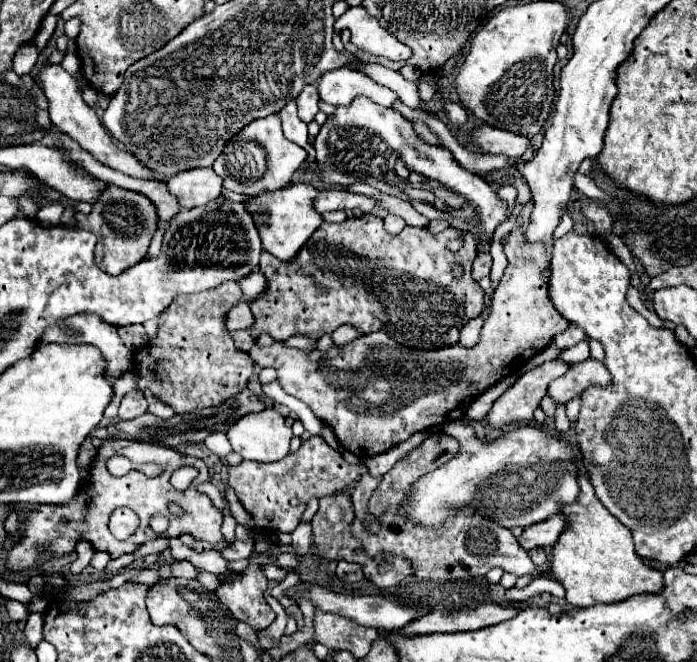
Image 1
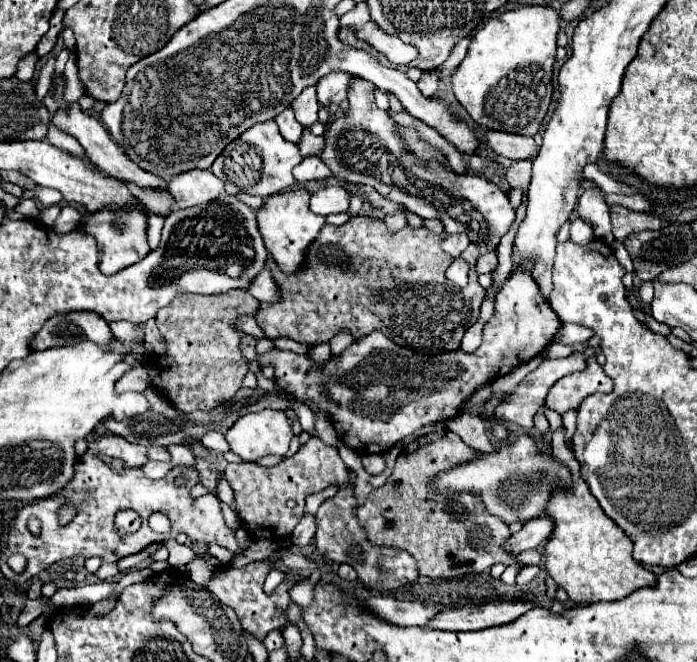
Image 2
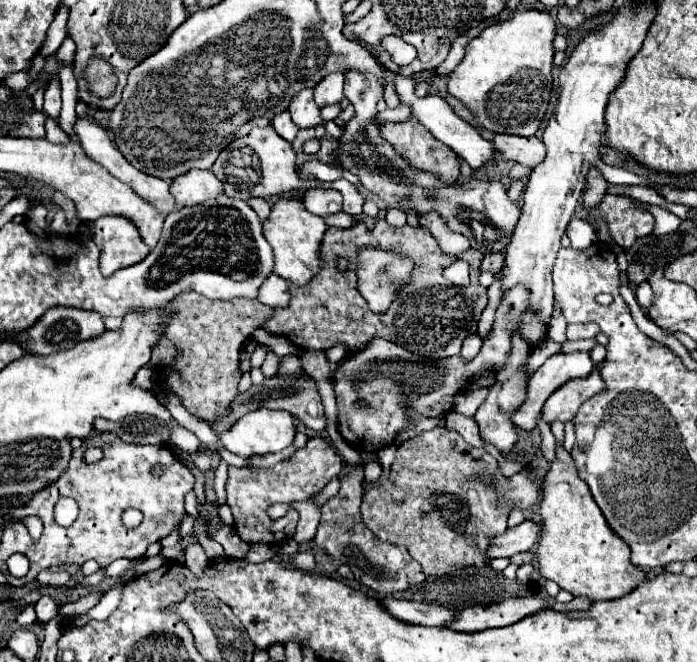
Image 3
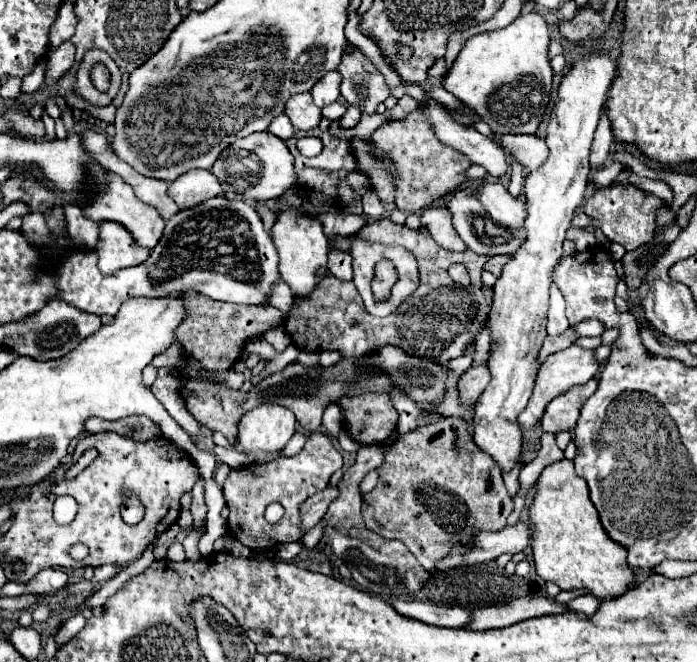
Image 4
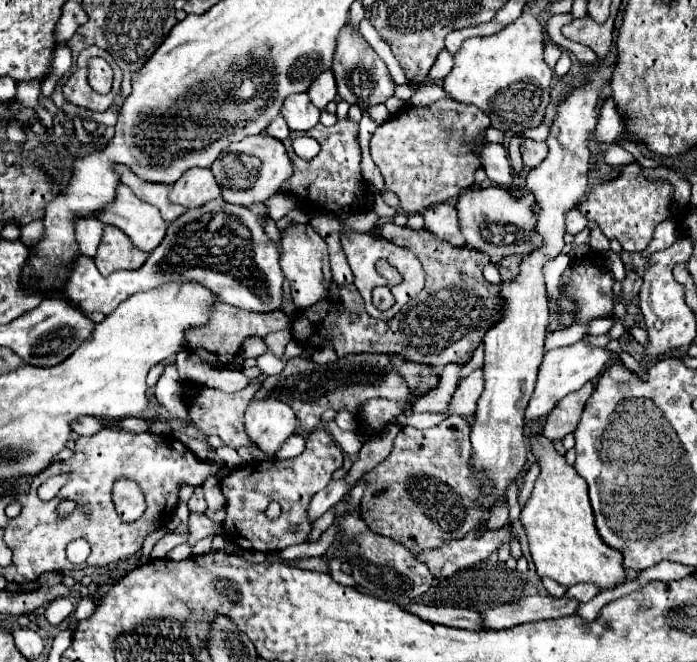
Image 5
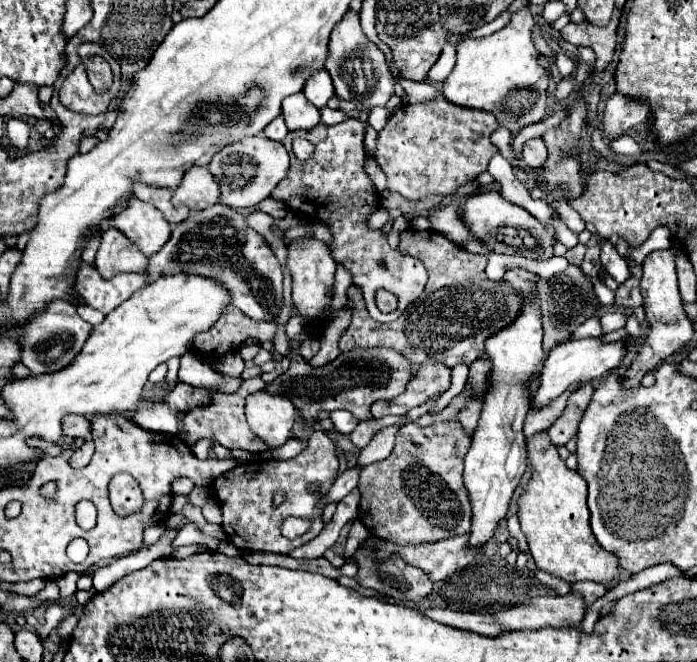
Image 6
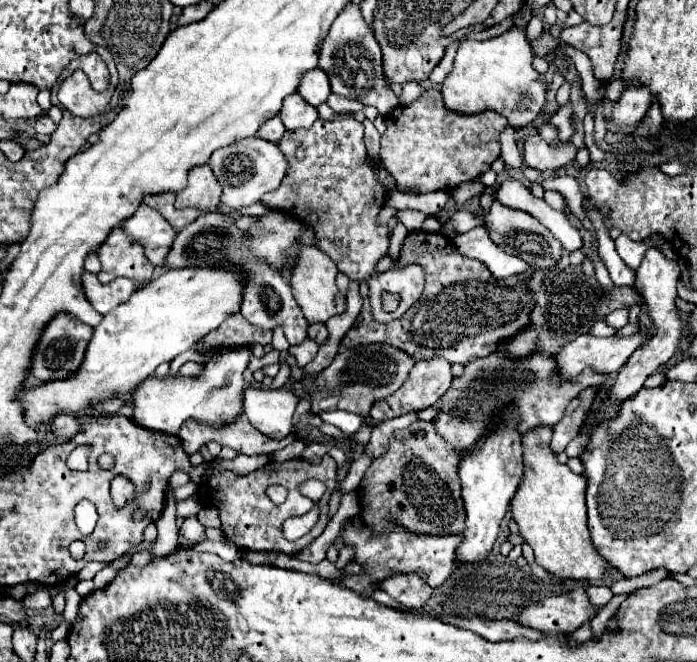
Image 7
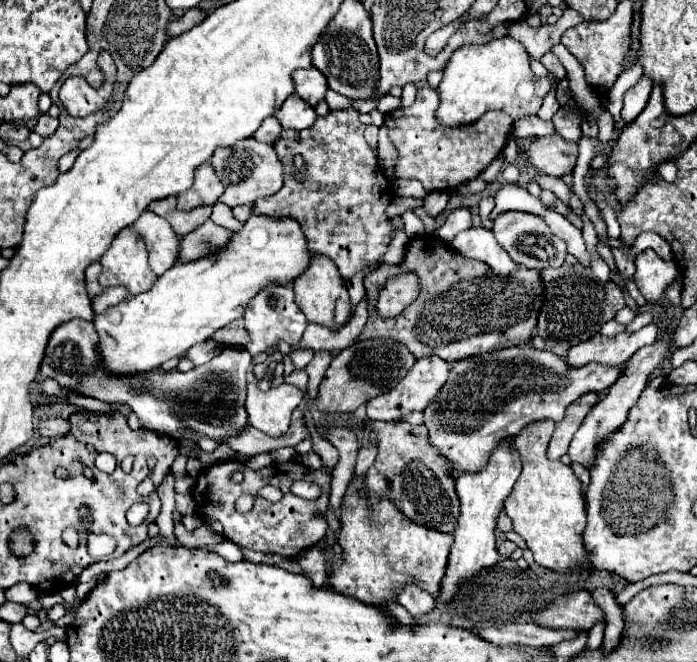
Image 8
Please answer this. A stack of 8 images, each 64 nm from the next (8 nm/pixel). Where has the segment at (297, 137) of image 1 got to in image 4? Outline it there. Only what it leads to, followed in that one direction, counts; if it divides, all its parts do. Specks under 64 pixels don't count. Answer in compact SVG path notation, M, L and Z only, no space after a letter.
M280 114L280 116L276 116L276 118L272 120L272 124L268 126L268 132L272 132L274 136L278 136L280 140L288 140L288 138L294 134L294 128L292 128L288 116Z

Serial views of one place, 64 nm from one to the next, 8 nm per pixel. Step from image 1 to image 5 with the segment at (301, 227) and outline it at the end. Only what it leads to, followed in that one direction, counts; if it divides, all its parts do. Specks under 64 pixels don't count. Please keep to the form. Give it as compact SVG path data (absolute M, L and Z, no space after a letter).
M296 224L284 230L280 246L282 246L280 266L284 276L290 280L294 306L298 310L312 308L314 304L318 304L328 296L328 288L332 284L332 270L330 270L326 242L316 234L316 230L310 224Z

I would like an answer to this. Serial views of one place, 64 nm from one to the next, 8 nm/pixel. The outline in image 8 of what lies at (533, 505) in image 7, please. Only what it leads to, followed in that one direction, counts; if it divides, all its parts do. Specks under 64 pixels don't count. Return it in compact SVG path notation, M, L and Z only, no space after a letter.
M542 420L524 426L512 438L512 448L522 460L522 474L510 496L504 500L504 510L514 522L514 532L520 534L532 550L536 564L556 572L568 572L572 568L588 570L582 544L586 506L580 496L580 480L574 476L570 466L546 458L546 448L554 428L556 424L552 420Z

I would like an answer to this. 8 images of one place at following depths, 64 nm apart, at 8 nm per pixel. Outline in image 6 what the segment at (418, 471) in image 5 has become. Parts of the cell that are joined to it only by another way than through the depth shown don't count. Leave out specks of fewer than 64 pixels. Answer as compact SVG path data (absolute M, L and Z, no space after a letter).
M454 422L430 424L426 428L418 424L402 426L398 430L398 438L392 454L382 462L368 464L360 474L360 484L358 484L358 490L362 494L360 520L364 522L368 532L372 536L392 540L396 544L436 542L448 536L468 534L472 512L470 512L468 492L462 482L462 460L468 448L470 448L470 438Z

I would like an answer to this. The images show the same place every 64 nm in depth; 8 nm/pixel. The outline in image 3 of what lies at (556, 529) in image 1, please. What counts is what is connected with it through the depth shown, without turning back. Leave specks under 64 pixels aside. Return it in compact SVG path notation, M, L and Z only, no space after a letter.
M524 520L516 528L508 528L504 534L490 538L486 558L488 560L500 558L500 556L512 558L518 552L530 550L538 542L538 538L540 538L540 526L536 522Z

